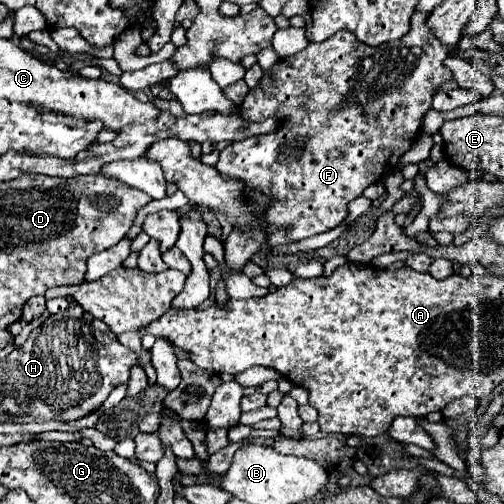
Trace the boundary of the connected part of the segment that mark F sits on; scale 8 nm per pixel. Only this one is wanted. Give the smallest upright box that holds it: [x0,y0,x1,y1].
[216,13,452,241]

